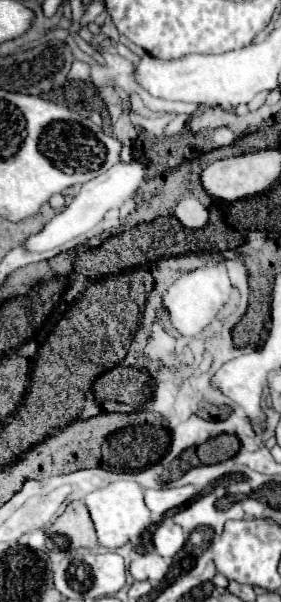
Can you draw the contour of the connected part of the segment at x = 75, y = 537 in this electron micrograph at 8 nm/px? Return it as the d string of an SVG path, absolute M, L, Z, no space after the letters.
M82 501L70 503L48 531L66 535L70 539L72 549L78 549L78 547L92 549L98 545L98 537L96 537L94 523L90 519L90 511Z

